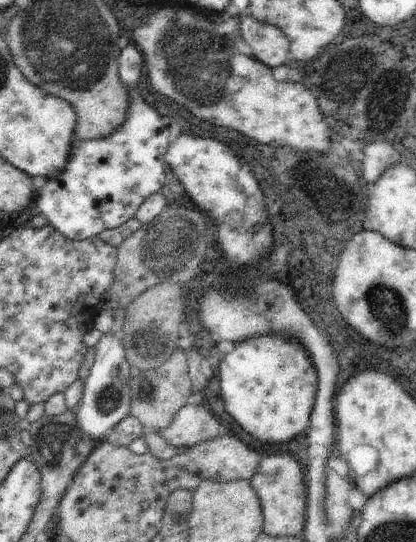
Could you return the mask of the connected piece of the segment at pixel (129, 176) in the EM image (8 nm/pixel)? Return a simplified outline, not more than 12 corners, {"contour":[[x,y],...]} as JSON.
{"contour":[[119,54],[131,102],[107,138],[73,140],[36,192],[80,241],[135,216],[165,184],[169,130],[141,96],[143,56]]}

